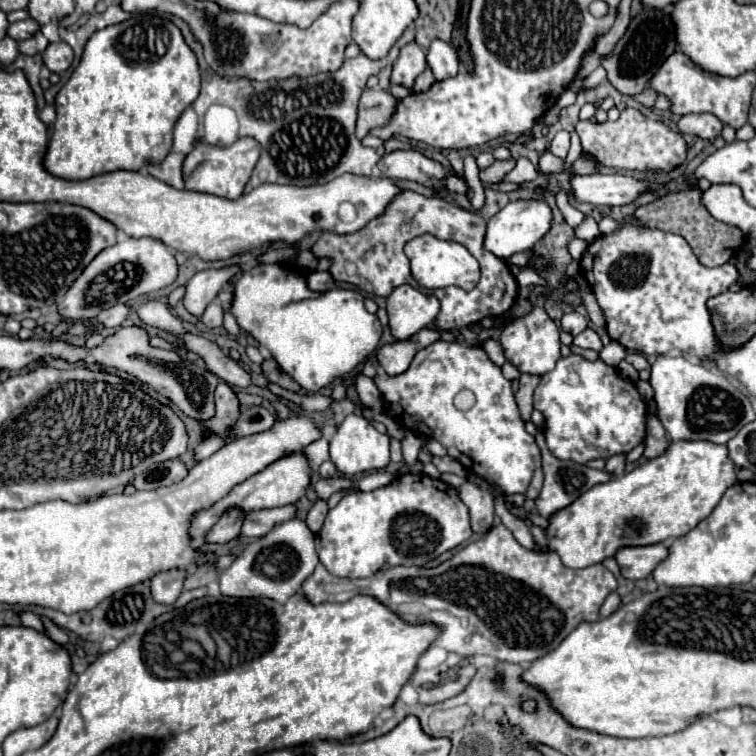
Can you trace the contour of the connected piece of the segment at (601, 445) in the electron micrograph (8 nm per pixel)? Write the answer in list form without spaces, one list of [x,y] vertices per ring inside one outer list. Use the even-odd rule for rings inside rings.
[[[567,355],[557,361],[557,367],[543,375],[533,405],[543,413],[543,433],[549,451],[557,459],[569,459],[575,463],[587,463],[595,457],[611,457],[617,453],[629,453],[645,441],[647,435],[647,407],[633,381],[619,375],[617,367],[605,365],[601,359],[589,361],[581,355]],[[587,449],[595,451],[595,457],[587,455]]]

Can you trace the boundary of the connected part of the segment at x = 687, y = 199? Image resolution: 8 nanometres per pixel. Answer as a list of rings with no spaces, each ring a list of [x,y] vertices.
[[[685,189],[679,193],[667,193],[643,207],[637,207],[635,217],[647,227],[657,227],[663,231],[683,235],[693,247],[699,261],[707,267],[717,267],[717,265],[727,263],[735,255],[735,251],[741,245],[745,245],[745,235],[741,229],[713,219],[711,213],[701,205],[701,189]]]

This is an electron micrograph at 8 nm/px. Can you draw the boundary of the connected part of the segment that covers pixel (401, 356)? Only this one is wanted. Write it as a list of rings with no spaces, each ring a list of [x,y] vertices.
[[[421,329],[417,335],[413,335],[407,341],[397,341],[393,345],[383,345],[377,351],[379,365],[385,369],[385,373],[389,377],[395,377],[397,373],[405,373],[405,369],[409,369],[409,365],[415,357],[415,353],[421,351],[423,347],[431,345],[437,339],[439,339],[437,329]]]

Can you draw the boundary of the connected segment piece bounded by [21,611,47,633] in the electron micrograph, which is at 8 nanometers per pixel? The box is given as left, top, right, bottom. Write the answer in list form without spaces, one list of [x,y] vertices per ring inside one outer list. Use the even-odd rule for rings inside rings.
[[[29,611],[21,613],[21,621],[23,621],[23,625],[25,625],[25,627],[31,627],[31,629],[35,629],[35,631],[39,631],[39,633],[47,633],[47,629],[45,629],[43,621],[41,621],[35,613],[29,613]]]

